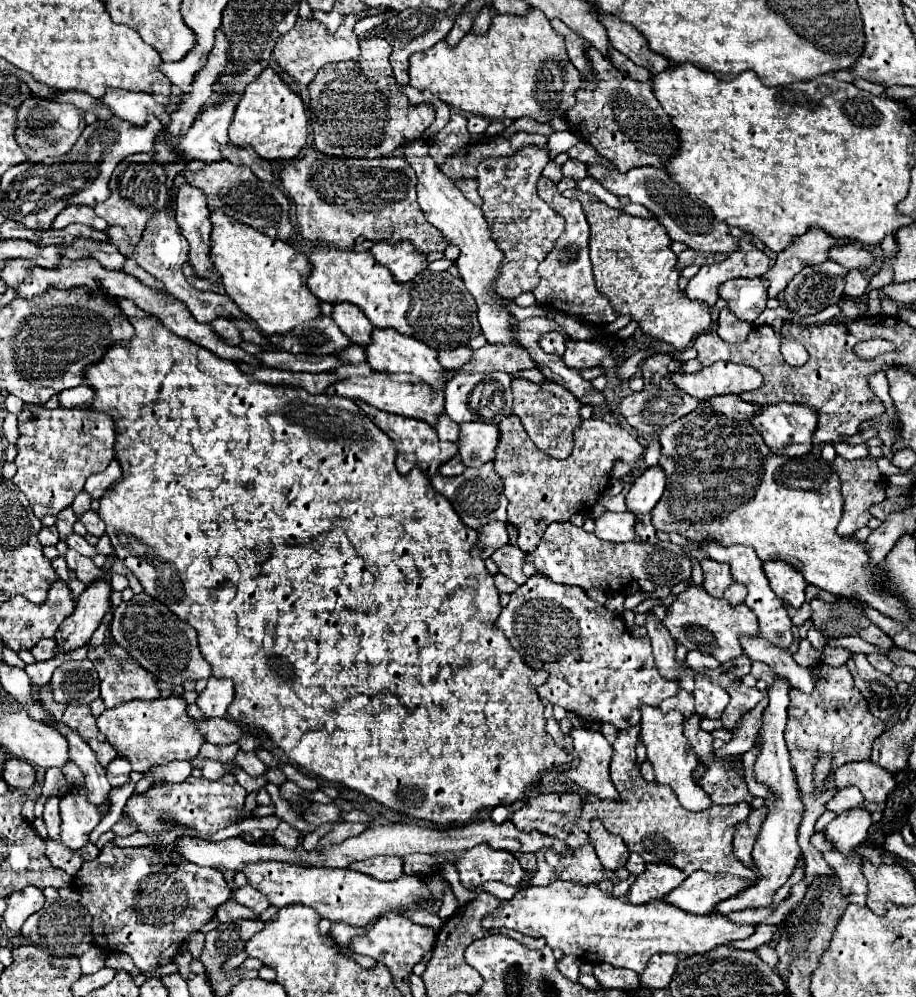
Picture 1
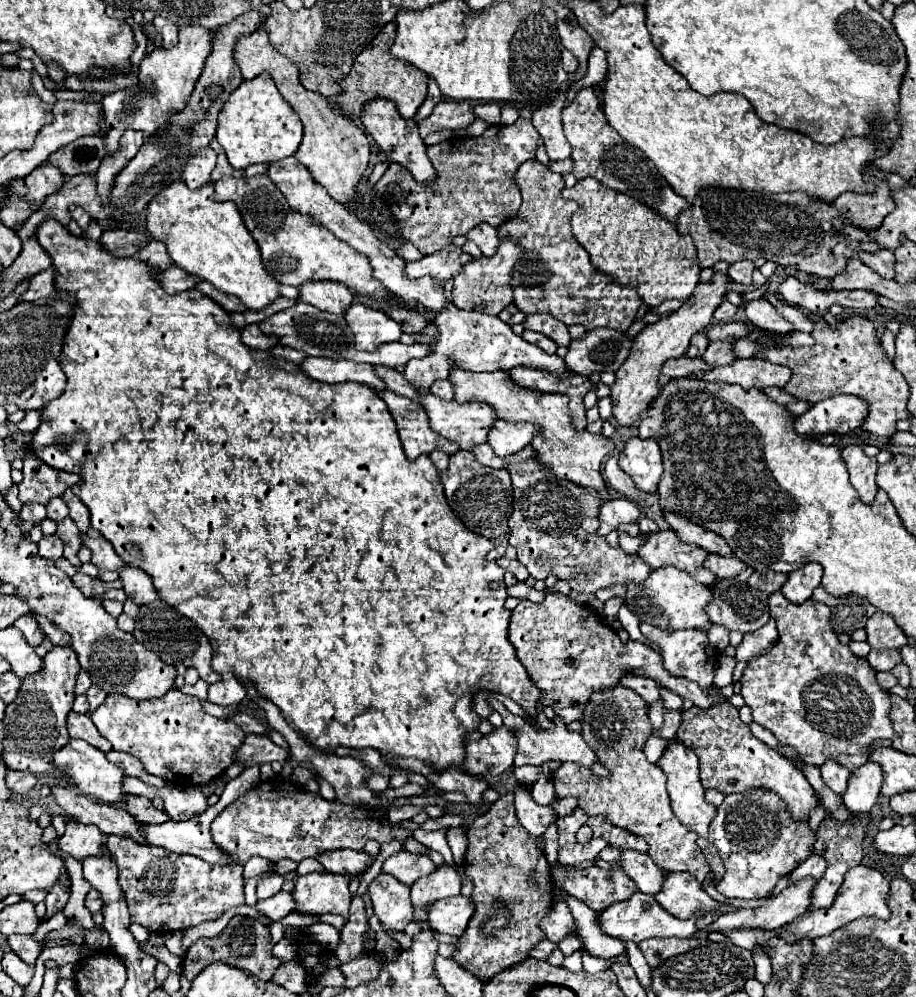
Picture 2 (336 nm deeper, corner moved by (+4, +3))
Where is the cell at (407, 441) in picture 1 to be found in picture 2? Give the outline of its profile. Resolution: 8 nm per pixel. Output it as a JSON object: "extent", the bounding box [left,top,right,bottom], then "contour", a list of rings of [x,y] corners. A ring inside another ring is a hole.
{"extent":[379,391,441,461],"contour":[[[381,391],[379,397],[387,403],[399,431],[399,439],[403,451],[409,461],[415,461],[421,453],[431,453],[439,447],[441,437],[429,427],[427,413],[423,411],[421,403],[411,399],[403,399],[393,391]]]}

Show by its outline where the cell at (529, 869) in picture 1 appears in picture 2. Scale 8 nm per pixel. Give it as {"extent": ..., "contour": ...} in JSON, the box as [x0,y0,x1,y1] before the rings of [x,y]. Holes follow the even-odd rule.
{"extent":[453,793,553,979],"contour":[[[513,793],[499,797],[485,815],[477,817],[467,827],[467,837],[469,837],[469,849],[467,849],[467,857],[465,857],[465,873],[471,877],[471,881],[475,885],[473,895],[471,895],[473,903],[475,903],[475,915],[471,917],[467,931],[459,937],[457,953],[453,957],[455,957],[455,961],[459,961],[465,969],[469,969],[479,979],[491,979],[493,975],[501,973],[503,969],[525,961],[529,957],[529,949],[535,943],[539,943],[541,939],[545,939],[543,931],[539,931],[539,915],[543,915],[543,911],[547,911],[547,907],[551,905],[553,883],[549,879],[549,863],[545,861],[543,853],[537,847],[539,839],[529,835],[515,815]],[[531,873],[535,873],[533,881],[529,879]],[[497,907],[505,907],[509,911],[509,921],[503,931],[499,931],[495,935],[485,935],[481,929],[487,923],[487,919],[493,917]]]}

